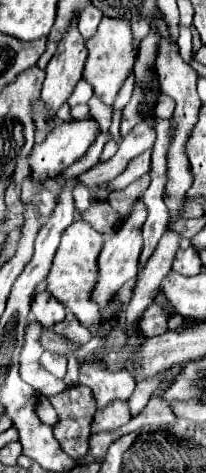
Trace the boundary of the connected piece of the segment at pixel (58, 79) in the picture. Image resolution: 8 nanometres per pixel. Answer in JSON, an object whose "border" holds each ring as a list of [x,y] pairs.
{"border":[[[73,24],[73,28],[69,28],[69,32],[59,42],[55,56],[47,64],[47,78],[41,88],[41,100],[45,100],[51,116],[55,116],[61,104],[69,100],[77,80],[81,80],[85,58],[85,40],[79,34],[77,24]]]}

